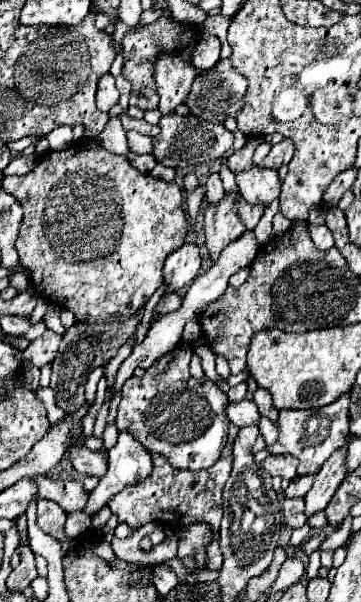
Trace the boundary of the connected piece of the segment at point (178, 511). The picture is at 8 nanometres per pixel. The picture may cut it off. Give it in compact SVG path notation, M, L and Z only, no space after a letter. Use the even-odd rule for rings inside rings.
M232 423L228 431L228 443L218 459L218 463L206 471L194 473L194 471L180 471L174 469L162 455L152 455L152 475L148 475L144 481L122 489L120 493L112 495L108 501L110 511L118 517L120 523L126 523L130 527L130 533L134 533L138 527L146 523L160 523L168 525L172 531L180 531L192 523L208 523L212 525L212 543L208 543L206 549L206 563L210 571L218 571L222 567L222 553L218 547L218 529L220 529L220 499L222 499L222 489L224 483L228 481L230 469L232 469L232 443L238 435L238 427Z

